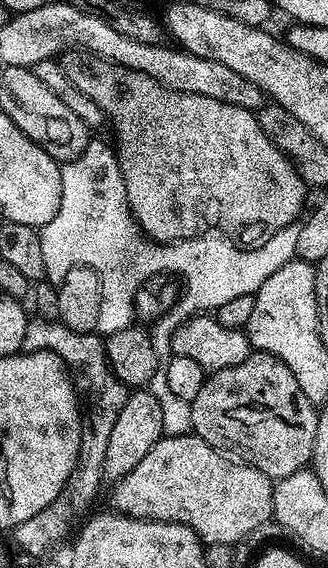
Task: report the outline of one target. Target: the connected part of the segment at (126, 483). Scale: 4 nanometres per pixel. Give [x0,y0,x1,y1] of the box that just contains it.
[110,435,273,545]

